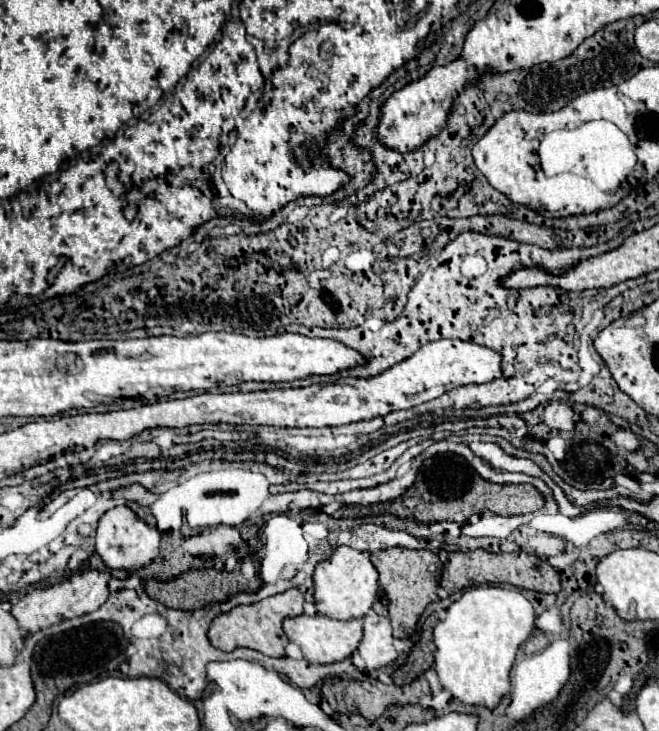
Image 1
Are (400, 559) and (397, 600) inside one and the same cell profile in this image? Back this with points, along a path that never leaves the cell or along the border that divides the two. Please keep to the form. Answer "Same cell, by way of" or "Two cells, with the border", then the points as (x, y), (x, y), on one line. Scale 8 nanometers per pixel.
Same cell, by way of (399, 581)

